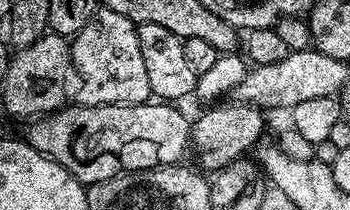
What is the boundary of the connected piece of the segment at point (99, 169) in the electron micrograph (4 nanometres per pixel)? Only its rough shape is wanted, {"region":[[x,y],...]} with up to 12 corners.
{"region":[[161,100],[66,104],[23,138],[78,182],[172,166],[191,122]]}

